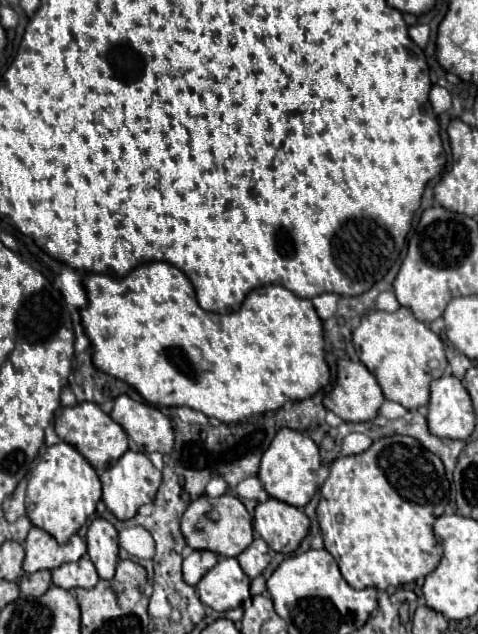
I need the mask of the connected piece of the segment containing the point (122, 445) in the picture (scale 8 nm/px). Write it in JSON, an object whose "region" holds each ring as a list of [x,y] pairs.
{"region":[[[78,403],[76,407],[66,407],[60,411],[54,423],[56,435],[76,447],[94,469],[106,469],[116,463],[128,451],[128,435],[124,429],[112,421],[96,403]]]}

